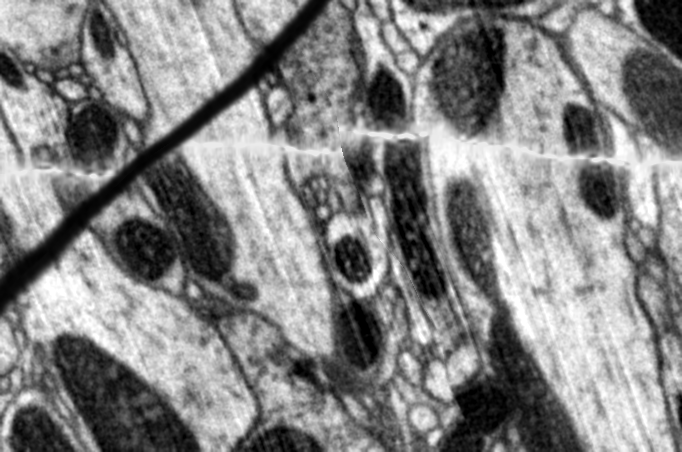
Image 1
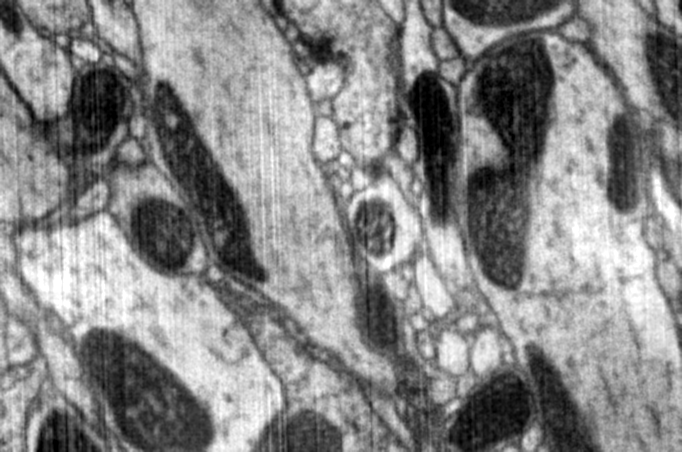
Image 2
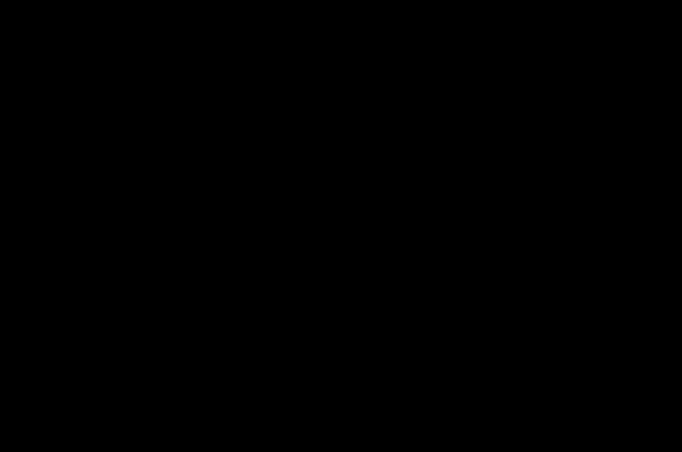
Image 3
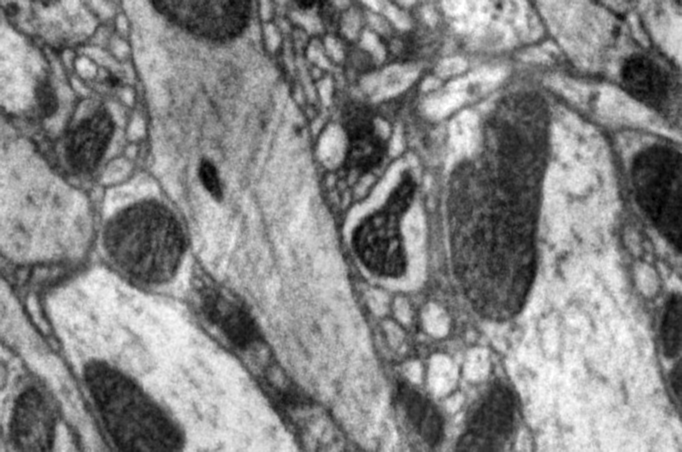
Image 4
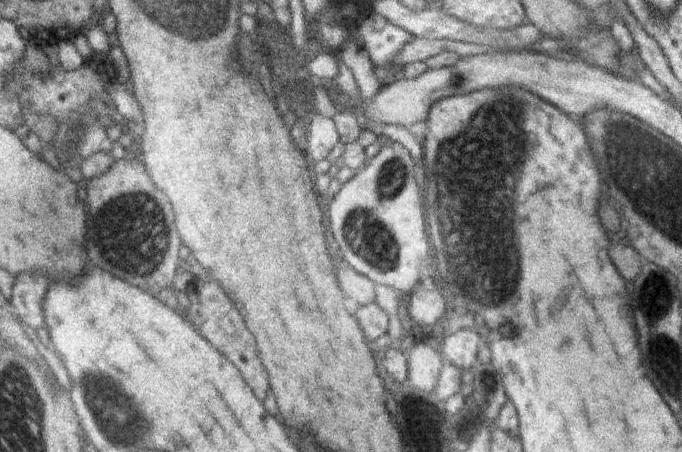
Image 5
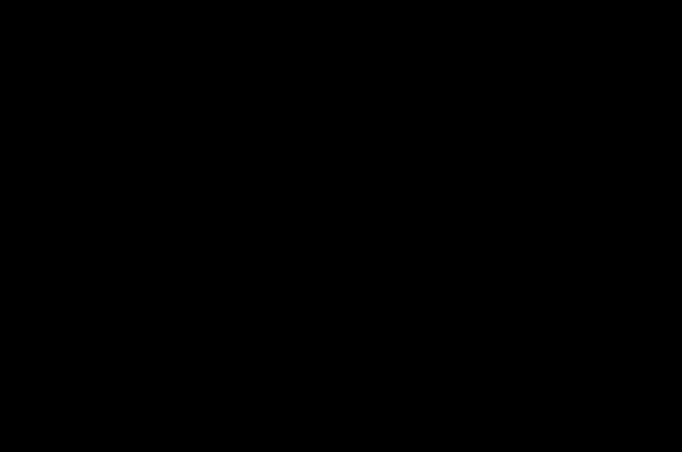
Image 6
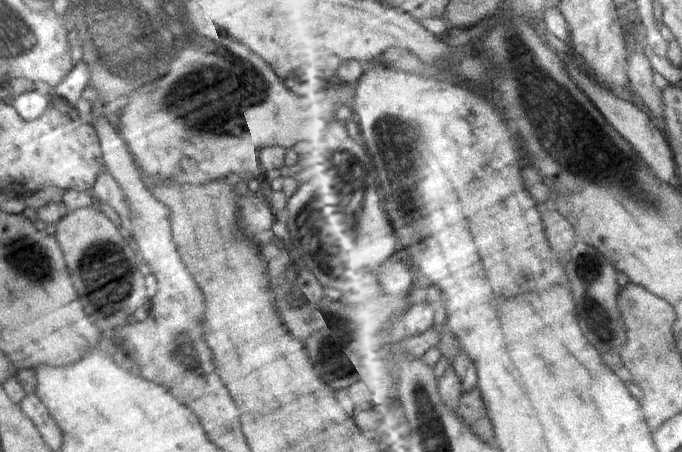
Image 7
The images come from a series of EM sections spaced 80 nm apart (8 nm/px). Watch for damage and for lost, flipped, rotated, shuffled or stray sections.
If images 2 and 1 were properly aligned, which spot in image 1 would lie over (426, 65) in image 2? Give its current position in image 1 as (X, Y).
(379, 56)

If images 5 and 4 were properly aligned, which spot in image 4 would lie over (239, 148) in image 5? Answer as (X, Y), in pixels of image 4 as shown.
(254, 155)

